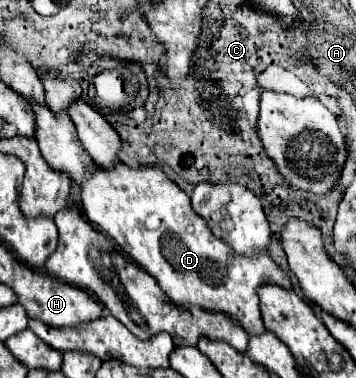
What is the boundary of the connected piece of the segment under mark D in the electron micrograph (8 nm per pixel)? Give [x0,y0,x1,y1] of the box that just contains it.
[81,163,291,337]

